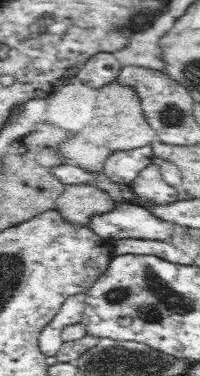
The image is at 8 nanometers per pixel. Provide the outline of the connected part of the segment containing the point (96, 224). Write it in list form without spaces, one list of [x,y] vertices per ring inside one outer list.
[[[122,203],[114,211],[91,217],[92,230],[111,241],[118,239],[161,240],[175,236],[174,226],[169,226],[152,215],[147,208],[137,204]]]

